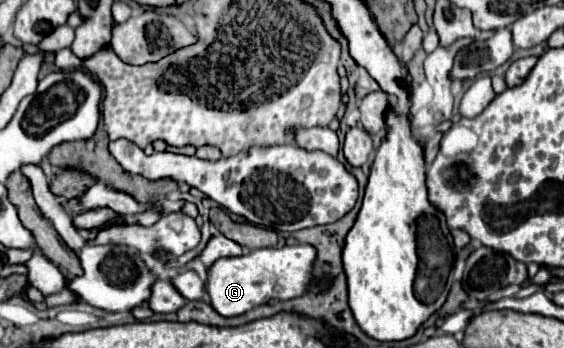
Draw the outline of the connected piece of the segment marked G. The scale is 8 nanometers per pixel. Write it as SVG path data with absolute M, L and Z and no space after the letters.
M284 245L280 249L278 247L254 249L240 257L218 259L208 269L206 291L210 295L210 303L220 315L234 317L254 309L256 305L264 305L278 295L280 301L302 297L314 279L312 277L314 261L316 261L316 247L312 245Z

